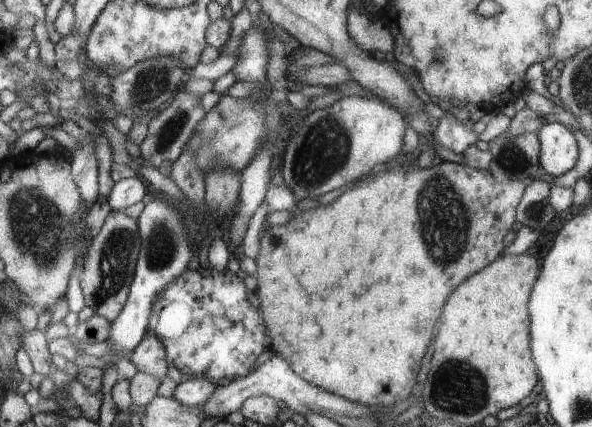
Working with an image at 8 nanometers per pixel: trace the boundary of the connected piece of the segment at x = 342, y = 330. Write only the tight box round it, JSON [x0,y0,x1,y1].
[255,159,530,408]

